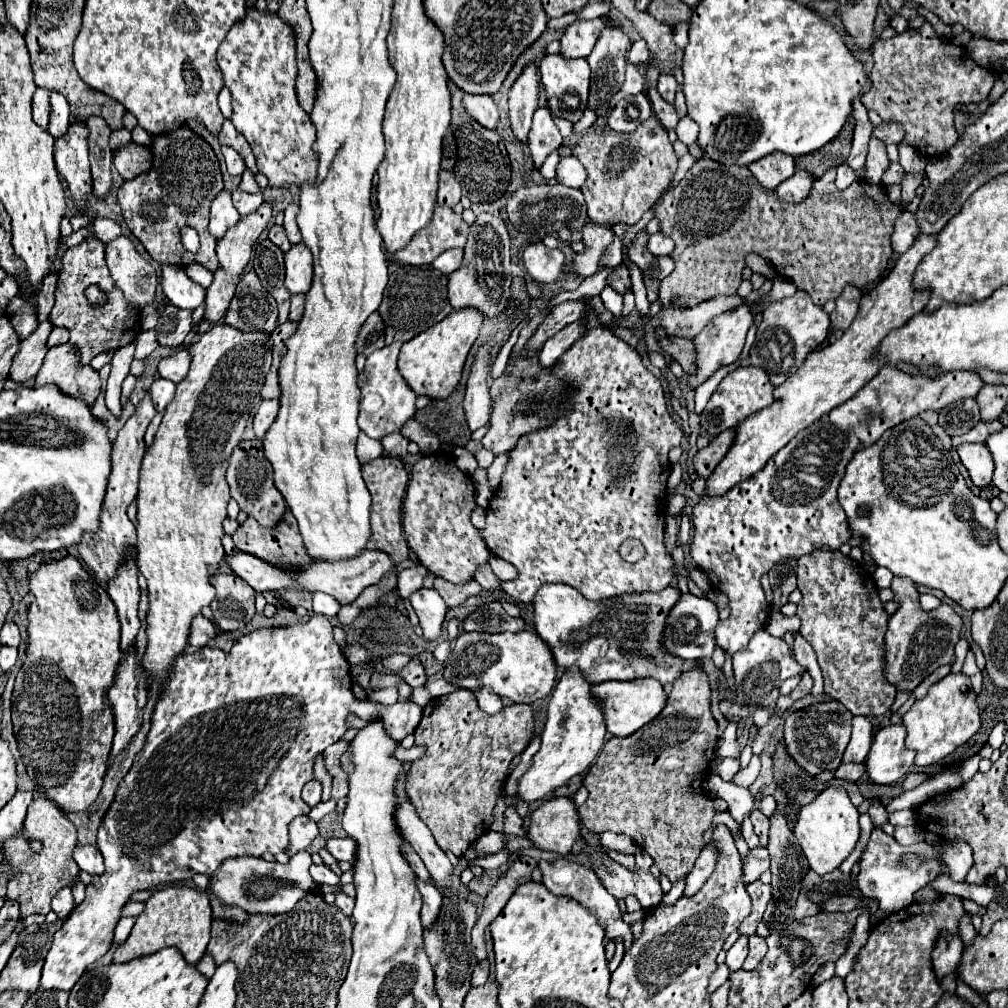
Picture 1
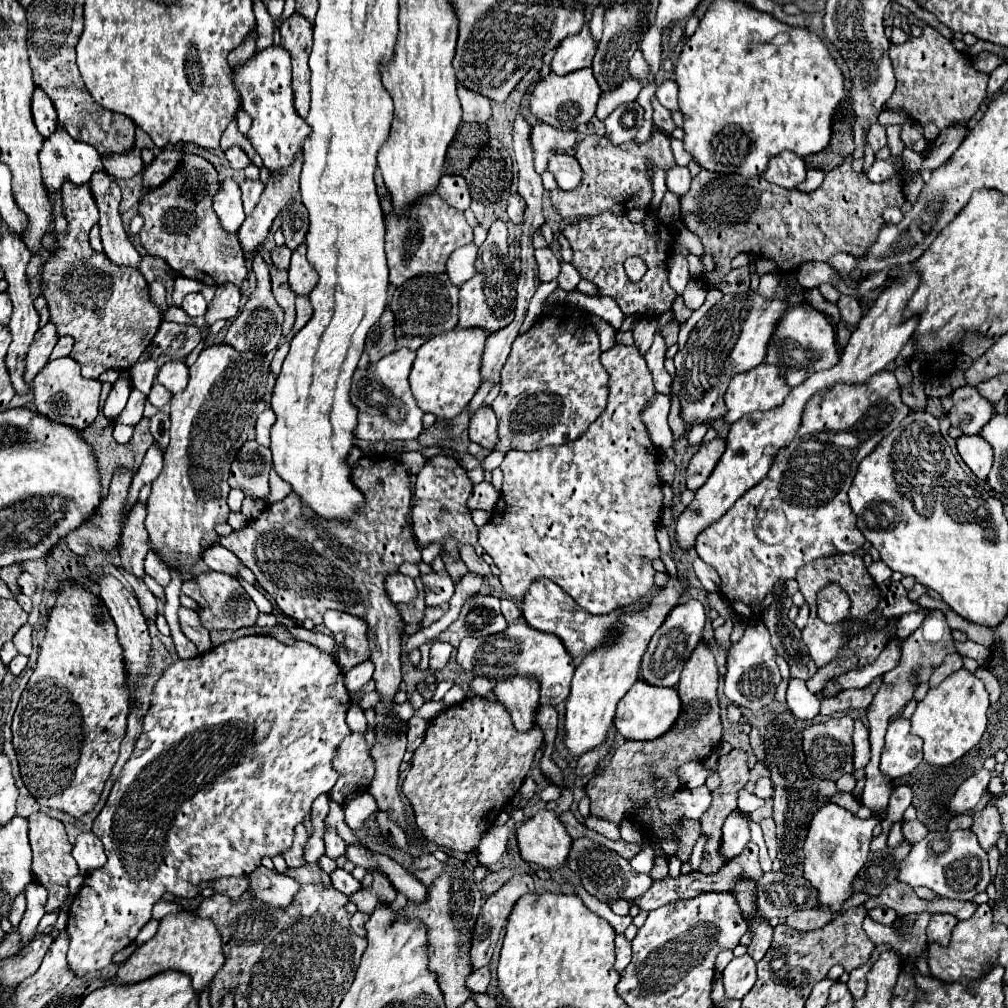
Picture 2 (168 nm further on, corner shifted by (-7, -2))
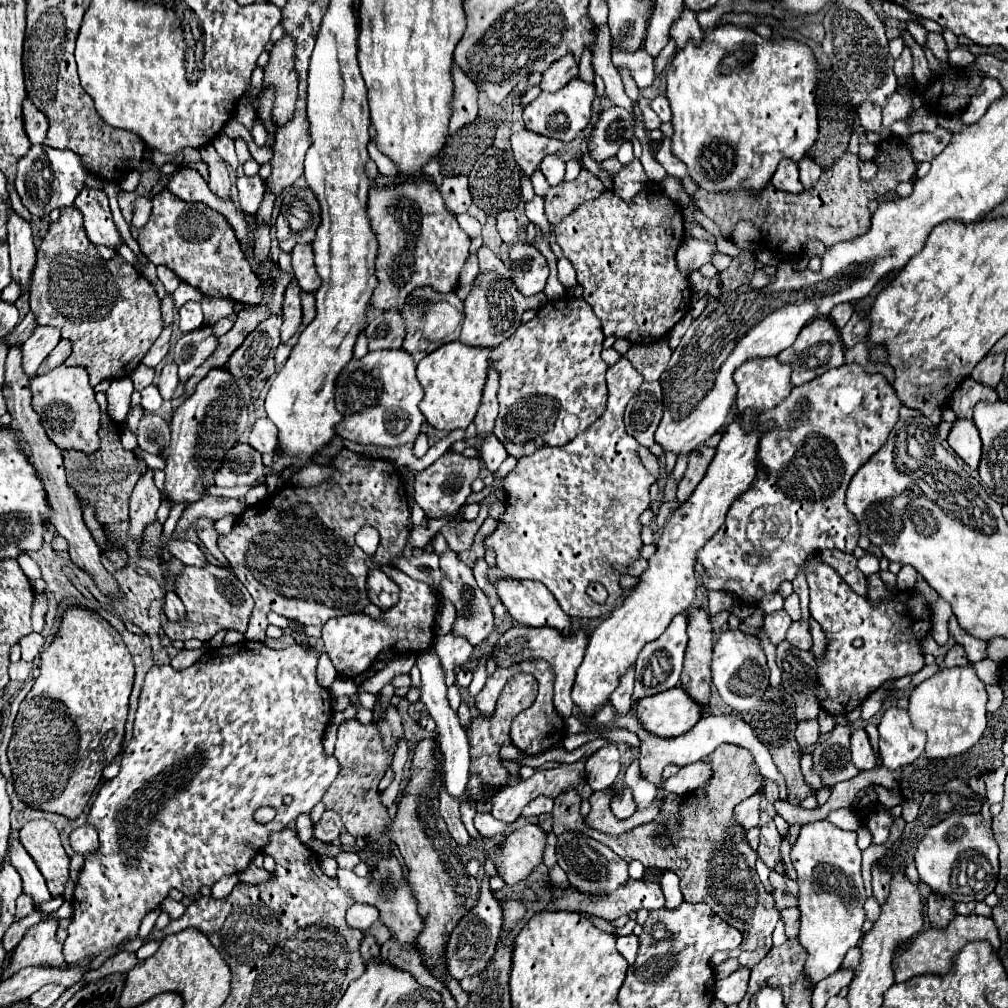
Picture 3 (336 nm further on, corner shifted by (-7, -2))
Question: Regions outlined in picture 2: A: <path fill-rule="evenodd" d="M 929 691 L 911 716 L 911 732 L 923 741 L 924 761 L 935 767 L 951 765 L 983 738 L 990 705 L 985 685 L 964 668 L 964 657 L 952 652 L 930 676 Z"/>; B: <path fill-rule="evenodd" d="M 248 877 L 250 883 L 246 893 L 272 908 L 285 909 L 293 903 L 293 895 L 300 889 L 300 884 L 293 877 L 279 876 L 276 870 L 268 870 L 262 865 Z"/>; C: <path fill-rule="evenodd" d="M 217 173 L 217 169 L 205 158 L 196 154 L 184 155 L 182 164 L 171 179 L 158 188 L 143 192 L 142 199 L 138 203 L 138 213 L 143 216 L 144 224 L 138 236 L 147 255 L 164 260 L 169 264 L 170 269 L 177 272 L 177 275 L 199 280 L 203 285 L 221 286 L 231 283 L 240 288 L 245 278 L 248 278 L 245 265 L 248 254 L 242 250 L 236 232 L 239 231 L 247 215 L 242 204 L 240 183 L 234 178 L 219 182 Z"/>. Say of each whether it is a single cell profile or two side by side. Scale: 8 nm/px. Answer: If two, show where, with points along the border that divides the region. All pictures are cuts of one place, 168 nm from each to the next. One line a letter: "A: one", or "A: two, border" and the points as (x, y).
A: two, border (963, 668), (960, 667), (953, 671), (935, 686), (930, 687)
B: one
C: two, border (220, 182), (212, 196), (211, 207), (218, 217), (220, 224), (228, 231), (235, 233)

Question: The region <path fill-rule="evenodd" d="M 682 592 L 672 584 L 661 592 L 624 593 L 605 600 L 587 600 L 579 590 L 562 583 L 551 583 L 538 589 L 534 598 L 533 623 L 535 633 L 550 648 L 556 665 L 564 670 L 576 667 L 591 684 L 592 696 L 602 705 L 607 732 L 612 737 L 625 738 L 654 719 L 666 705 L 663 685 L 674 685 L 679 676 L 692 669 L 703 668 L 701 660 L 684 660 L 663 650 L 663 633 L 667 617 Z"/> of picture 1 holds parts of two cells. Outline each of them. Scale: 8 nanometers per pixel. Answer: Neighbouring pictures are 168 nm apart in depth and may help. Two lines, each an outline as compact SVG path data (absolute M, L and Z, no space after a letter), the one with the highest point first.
M551 583L538 589L534 598L533 623L535 633L550 648L556 665L564 670L576 667L590 684L606 681L631 681L654 678L658 683L674 685L679 676L692 669L703 668L701 660L684 660L680 656L669 655L663 650L663 633L666 630L667 617L675 603L682 597L682 592L672 584L661 592L624 593L605 600L587 600L579 590L562 583Z
M654 678L631 681L606 681L591 684L592 696L602 705L602 715L607 732L612 737L625 738L654 719L666 705L667 695L663 684Z

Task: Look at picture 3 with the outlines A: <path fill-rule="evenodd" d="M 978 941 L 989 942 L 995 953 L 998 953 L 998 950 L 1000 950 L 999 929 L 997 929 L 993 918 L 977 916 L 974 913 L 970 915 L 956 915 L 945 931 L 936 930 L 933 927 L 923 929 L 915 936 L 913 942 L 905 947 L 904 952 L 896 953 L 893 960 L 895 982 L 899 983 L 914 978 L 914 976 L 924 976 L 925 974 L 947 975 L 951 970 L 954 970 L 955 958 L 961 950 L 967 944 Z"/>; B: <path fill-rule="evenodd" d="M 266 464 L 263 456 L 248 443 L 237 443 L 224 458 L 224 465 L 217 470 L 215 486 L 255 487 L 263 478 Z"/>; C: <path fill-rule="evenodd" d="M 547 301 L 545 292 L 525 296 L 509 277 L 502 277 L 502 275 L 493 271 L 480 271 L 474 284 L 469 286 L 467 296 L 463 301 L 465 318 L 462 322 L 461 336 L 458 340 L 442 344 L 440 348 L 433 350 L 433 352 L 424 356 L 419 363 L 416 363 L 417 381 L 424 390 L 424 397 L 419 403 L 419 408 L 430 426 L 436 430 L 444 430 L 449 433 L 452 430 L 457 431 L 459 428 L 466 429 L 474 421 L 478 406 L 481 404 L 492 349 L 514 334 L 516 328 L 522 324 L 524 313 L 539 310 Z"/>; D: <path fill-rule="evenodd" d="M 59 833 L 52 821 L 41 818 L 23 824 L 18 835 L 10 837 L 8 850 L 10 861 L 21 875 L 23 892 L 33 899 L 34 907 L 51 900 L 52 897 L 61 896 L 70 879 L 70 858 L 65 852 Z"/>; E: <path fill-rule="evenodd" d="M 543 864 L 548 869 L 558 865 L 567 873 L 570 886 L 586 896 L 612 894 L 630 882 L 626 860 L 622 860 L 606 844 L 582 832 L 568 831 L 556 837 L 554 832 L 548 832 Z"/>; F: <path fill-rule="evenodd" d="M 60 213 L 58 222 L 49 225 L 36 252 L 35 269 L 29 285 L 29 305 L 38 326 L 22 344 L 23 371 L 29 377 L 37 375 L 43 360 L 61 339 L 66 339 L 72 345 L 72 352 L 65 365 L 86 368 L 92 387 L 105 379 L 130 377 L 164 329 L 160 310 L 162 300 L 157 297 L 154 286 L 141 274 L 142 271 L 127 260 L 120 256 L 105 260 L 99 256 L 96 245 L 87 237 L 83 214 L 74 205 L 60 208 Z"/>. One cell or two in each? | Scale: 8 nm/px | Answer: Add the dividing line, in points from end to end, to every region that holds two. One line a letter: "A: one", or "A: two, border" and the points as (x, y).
A: one
B: one
C: two, border (458, 340), (468, 345), (480, 345), (491, 349)
D: two, border (17, 836), (18, 841), (40, 871), (48, 892), (52, 896)
E: two, border (556, 837), (555, 858), (558, 864)
F: two, border (38, 325), (54, 326), (59, 331), (61, 338)

